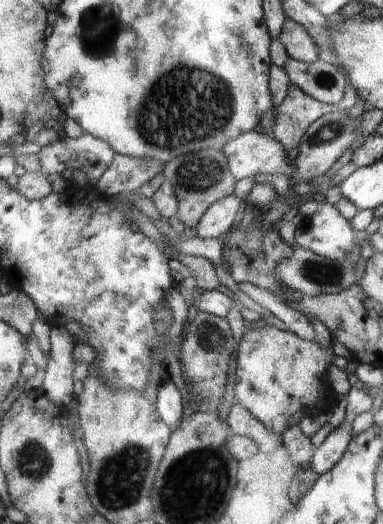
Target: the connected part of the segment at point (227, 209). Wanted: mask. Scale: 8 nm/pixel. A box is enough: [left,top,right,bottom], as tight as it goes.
[198,195,247,238]

